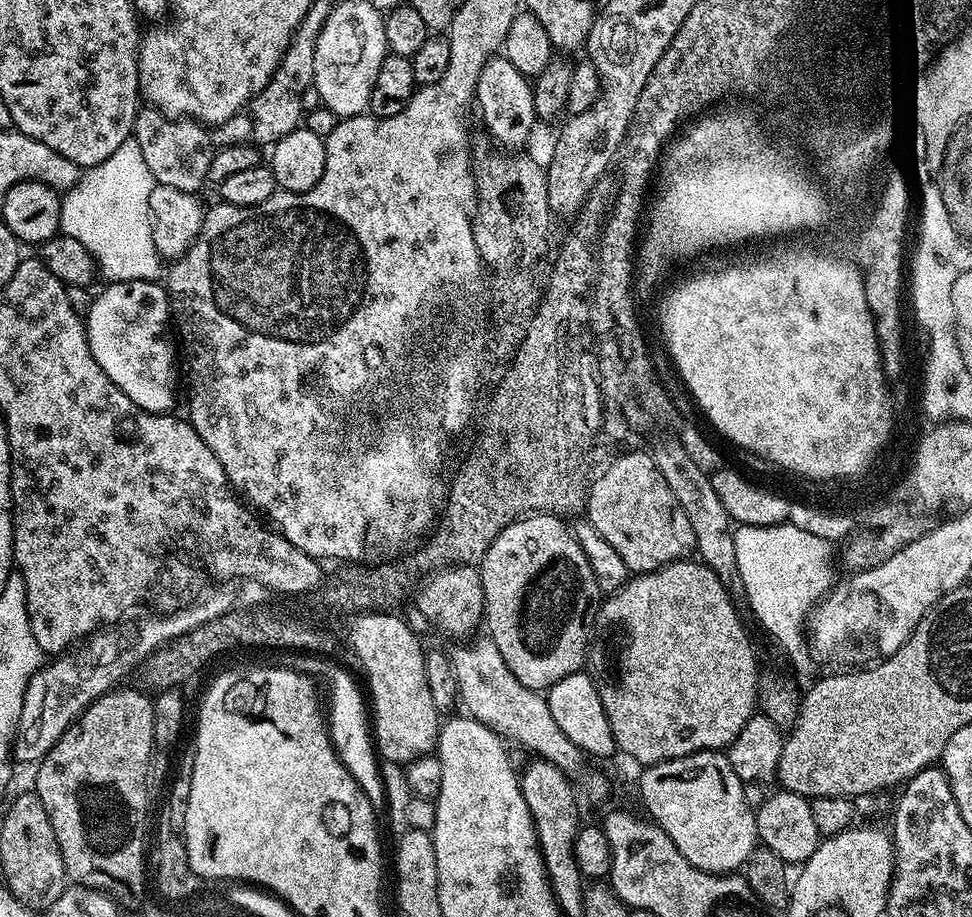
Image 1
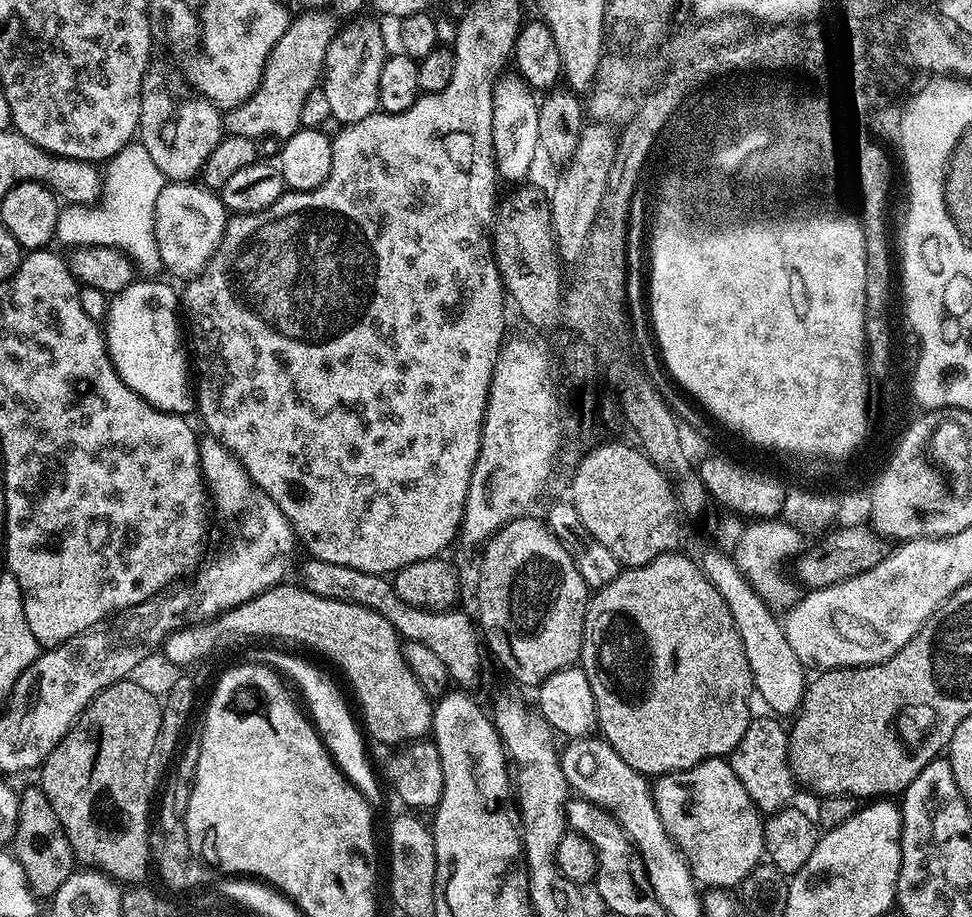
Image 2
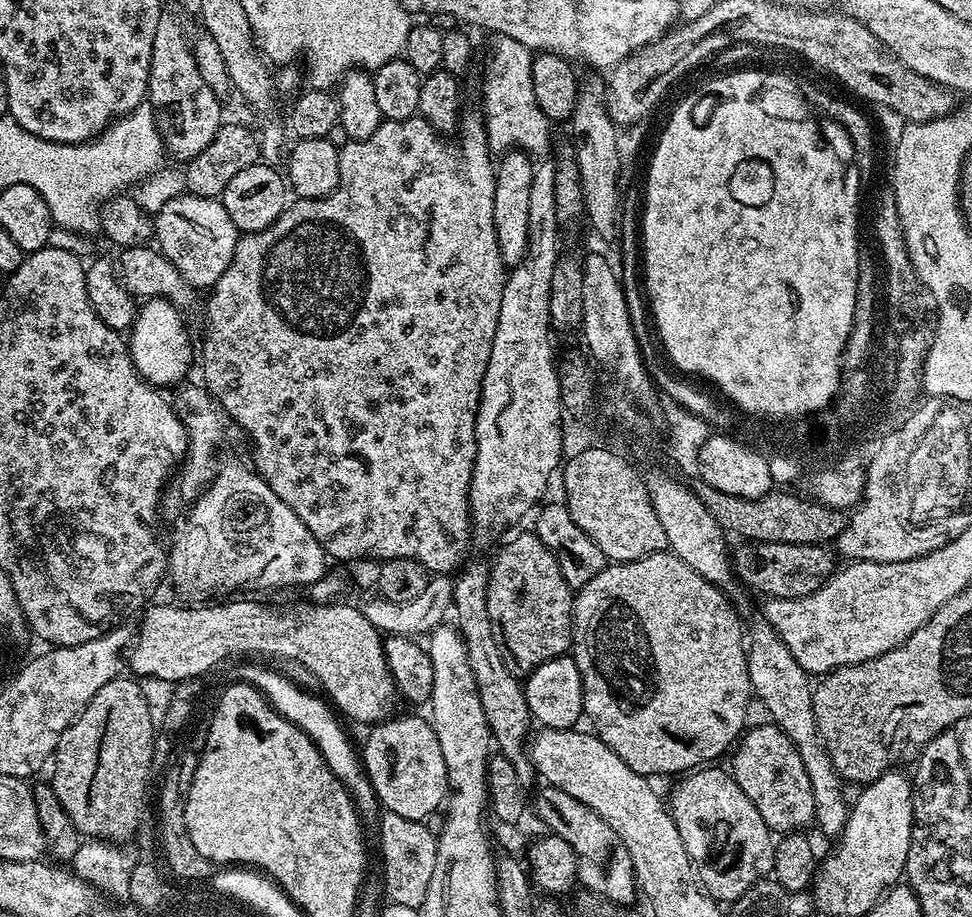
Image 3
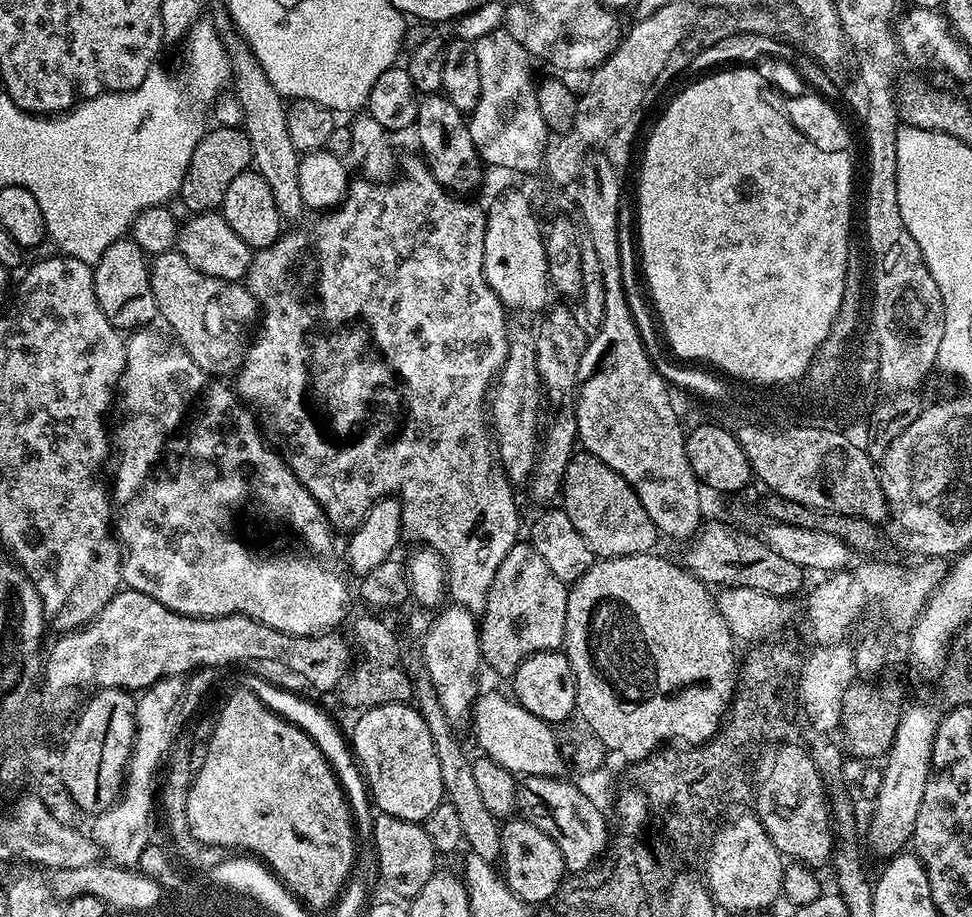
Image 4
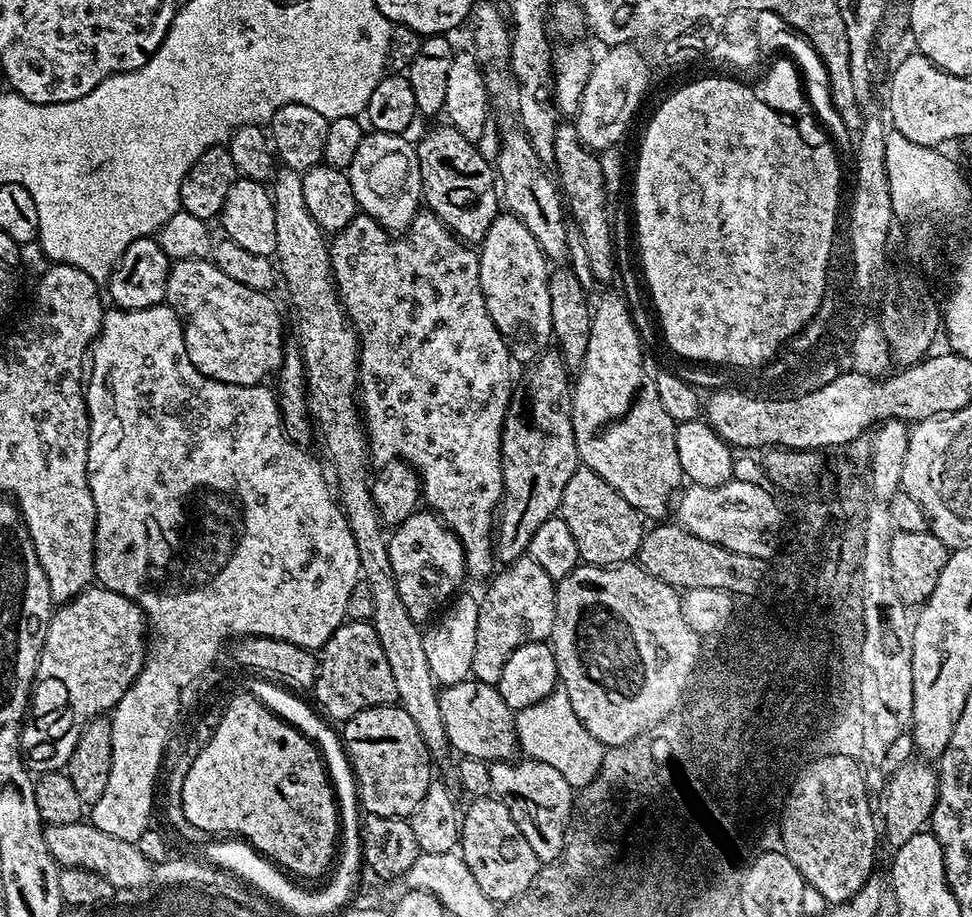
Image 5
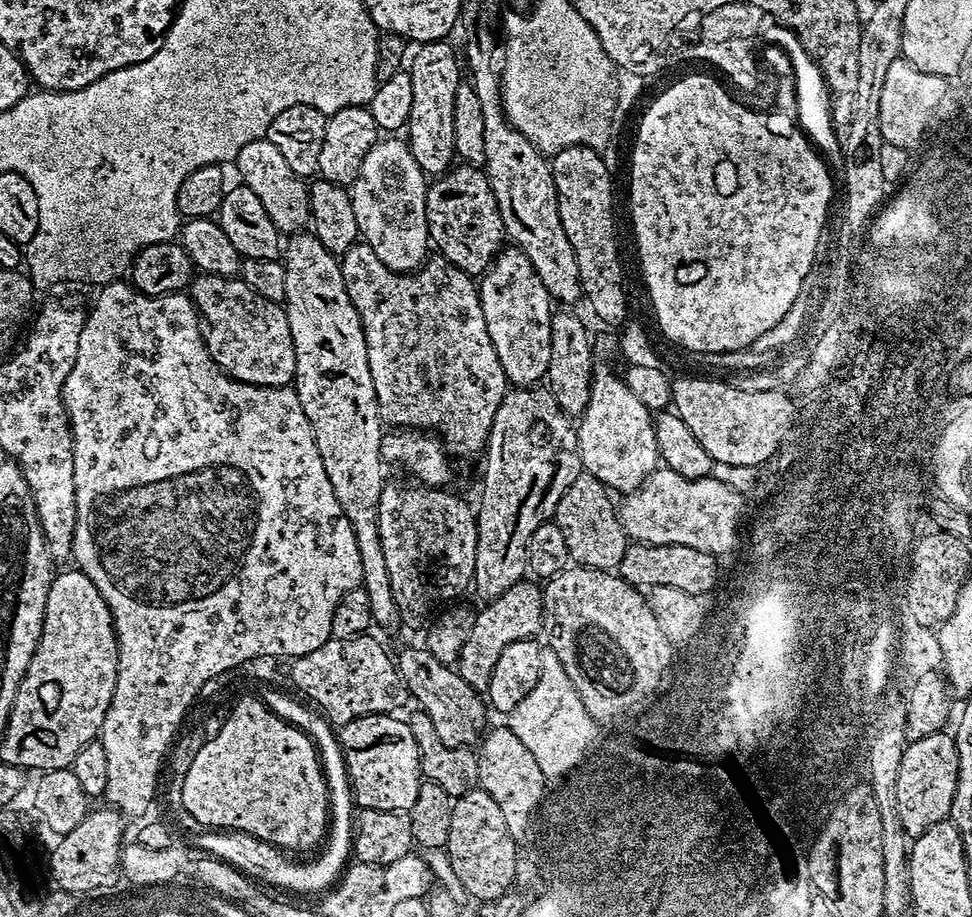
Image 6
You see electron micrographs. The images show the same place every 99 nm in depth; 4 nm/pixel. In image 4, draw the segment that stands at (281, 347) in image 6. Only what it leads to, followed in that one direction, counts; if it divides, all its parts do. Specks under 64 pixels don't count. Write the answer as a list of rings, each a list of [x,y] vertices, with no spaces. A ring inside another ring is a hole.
[[[177,250],[163,252],[151,261],[152,272],[147,273],[146,283],[152,290],[152,299],[155,307],[164,315],[166,323],[172,327],[175,343],[179,344],[184,352],[199,366],[202,371],[213,378],[224,378],[235,373],[244,361],[244,354],[248,350],[250,337],[258,324],[258,309],[256,299],[248,293],[243,283],[223,280],[204,274],[194,266]]]

